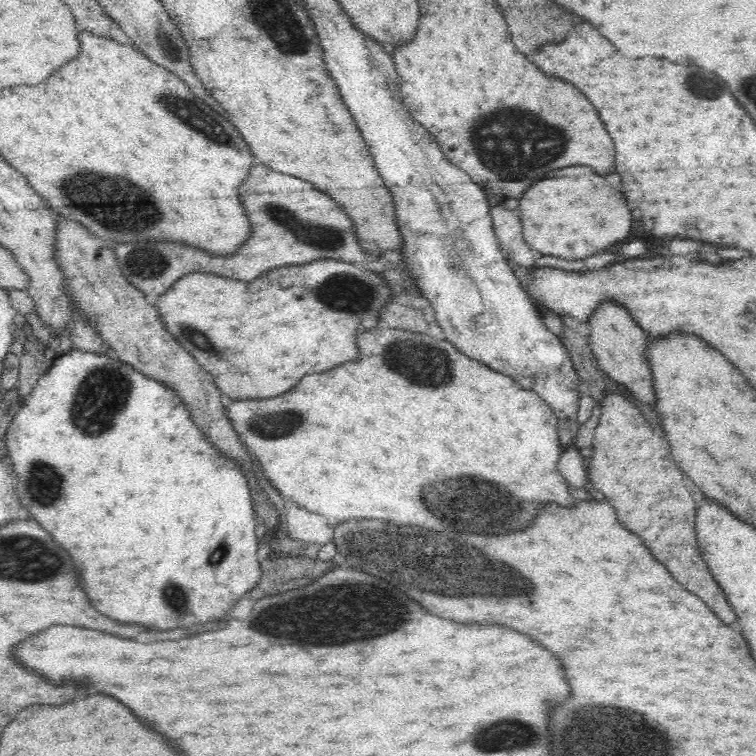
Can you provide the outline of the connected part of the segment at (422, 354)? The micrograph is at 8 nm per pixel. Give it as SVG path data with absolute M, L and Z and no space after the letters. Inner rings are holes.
M376 327L368 330L366 334L356 336L356 345L360 348L358 362L340 364L324 374L308 374L300 380L300 384L294 390L278 398L234 400L230 402L228 408L225 408L226 415L230 417L239 439L258 460L264 476L278 489L278 493L284 499L290 499L300 508L310 512L323 514L332 526L348 520L372 518L372 520L388 520L398 526L416 526L436 532L450 530L450 532L466 532L466 534L510 534L510 532L526 530L528 526L532 526L536 514L546 502L556 502L560 506L576 506L578 499L570 494L571 486L558 472L558 460L565 450L560 447L558 417L552 407L534 391L523 389L512 377L493 371L484 363L466 356L447 339L438 339L428 334L398 328Z

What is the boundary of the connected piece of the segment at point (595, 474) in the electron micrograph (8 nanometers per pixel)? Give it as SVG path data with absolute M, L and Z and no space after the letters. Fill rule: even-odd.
M609 391L599 400L600 419L595 428L593 455L587 461L589 486L602 492L610 502L620 522L638 534L658 562L668 566L672 576L690 592L698 594L726 624L736 620L726 595L698 558L694 518L696 500L684 486L684 474L672 460L668 442L660 436L662 430L642 420L642 412L617 391Z

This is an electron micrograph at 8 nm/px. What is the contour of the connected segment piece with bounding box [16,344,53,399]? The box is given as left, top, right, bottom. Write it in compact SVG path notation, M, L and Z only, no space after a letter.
M30 345L19 356L20 370L18 378L18 394L25 399L38 384L40 377L48 372L53 360L46 358L43 347Z

